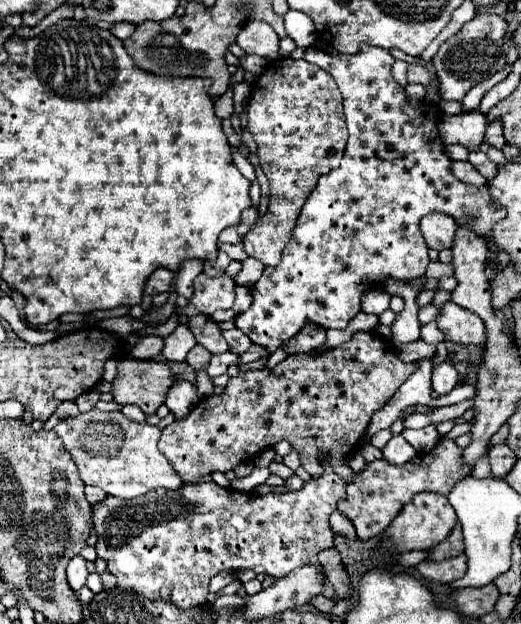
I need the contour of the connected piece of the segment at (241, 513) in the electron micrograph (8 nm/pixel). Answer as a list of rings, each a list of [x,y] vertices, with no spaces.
[[[325,468],[325,472],[321,476],[313,476],[301,490],[297,492],[287,492],[287,494],[265,494],[265,496],[253,496],[253,494],[245,494],[245,492],[235,492],[229,488],[221,488],[215,482],[201,482],[201,484],[185,484],[179,490],[165,490],[165,488],[155,488],[149,492],[149,502],[147,504],[137,504],[135,500],[121,500],[117,496],[107,496],[105,500],[97,502],[93,506],[93,530],[97,534],[97,556],[107,560],[107,570],[111,574],[117,576],[117,586],[125,588],[125,590],[137,590],[139,594],[147,596],[149,600],[159,600],[159,590],[165,582],[169,582],[173,586],[171,590],[171,602],[179,608],[195,608],[195,606],[203,606],[207,604],[207,594],[209,594],[209,580],[219,574],[219,572],[237,572],[237,570],[245,570],[245,568],[255,568],[255,566],[265,566],[265,572],[275,576],[275,578],[283,578],[289,572],[293,572],[299,566],[305,564],[313,564],[317,566],[317,556],[321,550],[331,548],[333,546],[333,530],[329,526],[329,514],[337,508],[337,502],[345,498],[345,480],[341,480],[333,468]]]

